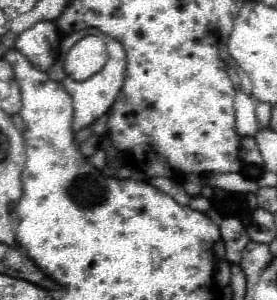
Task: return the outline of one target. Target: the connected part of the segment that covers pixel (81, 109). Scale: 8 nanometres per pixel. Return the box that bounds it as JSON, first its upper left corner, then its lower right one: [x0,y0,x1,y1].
[48,29,126,133]

